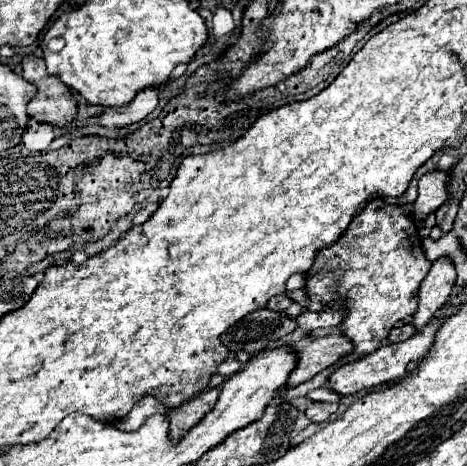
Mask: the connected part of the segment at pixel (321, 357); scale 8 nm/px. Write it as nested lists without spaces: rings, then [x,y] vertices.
[[[341,334],[325,336],[325,338],[303,338],[287,346],[295,348],[297,354],[297,364],[289,374],[287,386],[299,386],[301,382],[311,380],[321,370],[339,362],[345,356],[345,352],[349,354],[353,348],[351,342]]]

